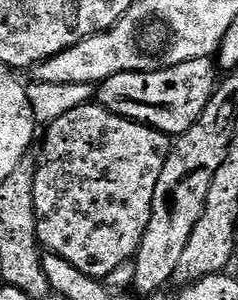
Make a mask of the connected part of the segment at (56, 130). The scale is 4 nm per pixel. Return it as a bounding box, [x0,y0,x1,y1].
[34,103,172,278]

